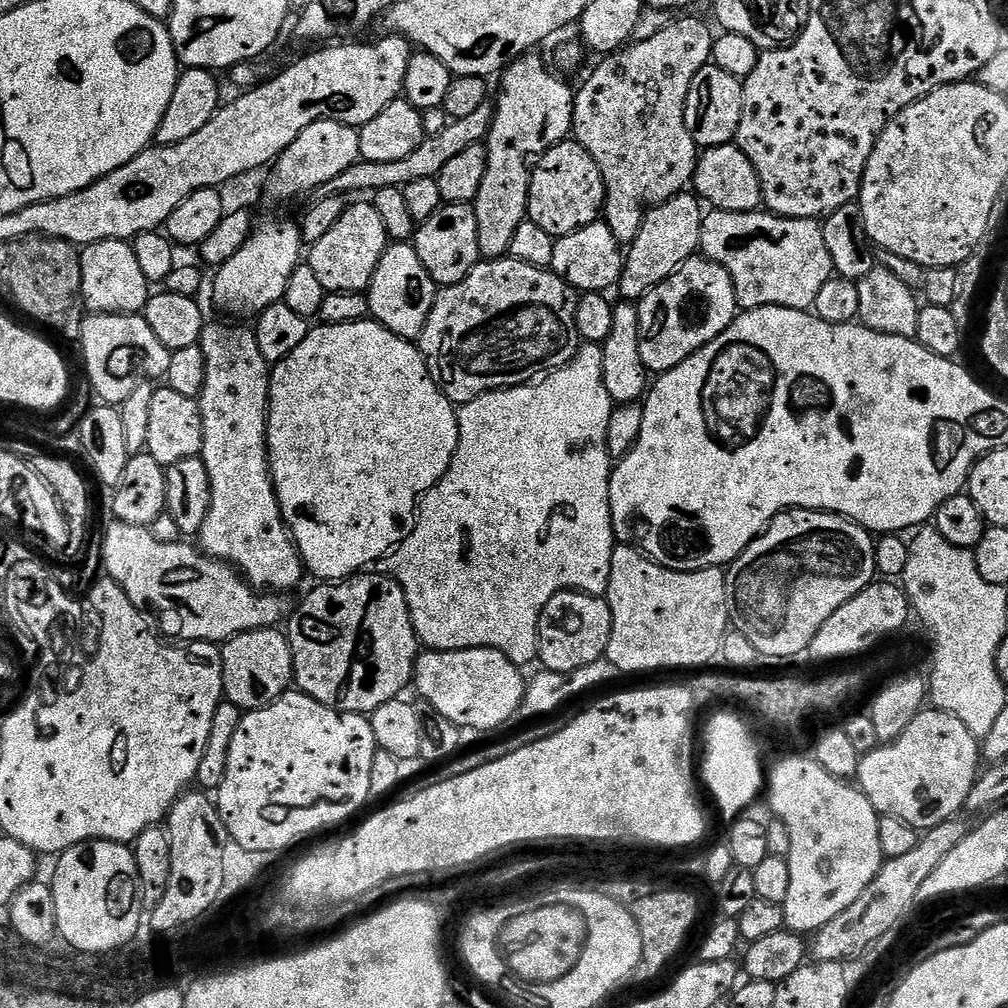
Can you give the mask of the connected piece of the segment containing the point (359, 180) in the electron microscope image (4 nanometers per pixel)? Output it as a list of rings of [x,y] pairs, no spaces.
[[[491,103],[478,106],[467,118],[449,119],[446,130],[425,138],[414,150],[414,154],[406,154],[398,162],[370,162],[369,160],[357,160],[354,166],[342,170],[338,178],[326,182],[318,189],[320,196],[342,196],[347,197],[348,192],[368,192],[375,194],[378,190],[387,188],[403,188],[410,182],[418,182],[418,178],[436,179],[440,175],[442,166],[451,162],[457,154],[462,154],[475,144],[484,144],[488,138],[488,132],[492,128],[492,114],[494,108]]]

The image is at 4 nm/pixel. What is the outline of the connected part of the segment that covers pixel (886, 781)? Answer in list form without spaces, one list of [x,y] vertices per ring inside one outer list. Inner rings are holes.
[[[922,710],[916,715],[914,722],[910,722],[910,726],[906,726],[906,730],[895,738],[897,740],[893,744],[881,743],[870,754],[861,756],[858,773],[860,791],[866,794],[866,798],[881,816],[902,818],[902,822],[910,822],[910,826],[921,830],[953,819],[963,809],[982,768],[982,748],[977,736],[970,734],[970,730],[966,730],[966,726],[958,722],[954,714],[939,710]]]

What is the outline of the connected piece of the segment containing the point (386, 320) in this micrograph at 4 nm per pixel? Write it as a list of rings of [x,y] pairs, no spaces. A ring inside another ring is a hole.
[[[408,242],[389,243],[366,293],[371,319],[404,340],[419,341],[437,291],[438,285],[430,278],[426,266],[422,266],[422,258],[418,258],[415,247]]]

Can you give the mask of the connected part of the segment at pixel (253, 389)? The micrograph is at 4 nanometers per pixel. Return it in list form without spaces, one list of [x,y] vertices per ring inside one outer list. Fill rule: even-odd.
[[[205,323],[200,335],[200,349],[206,358],[206,382],[199,394],[206,474],[210,474],[210,514],[202,522],[198,544],[213,560],[231,564],[253,588],[268,594],[288,594],[306,576],[304,561],[292,540],[292,532],[282,518],[280,503],[272,485],[268,465],[268,399],[270,398],[270,365],[258,350],[258,338],[251,327],[239,328],[239,323]]]

